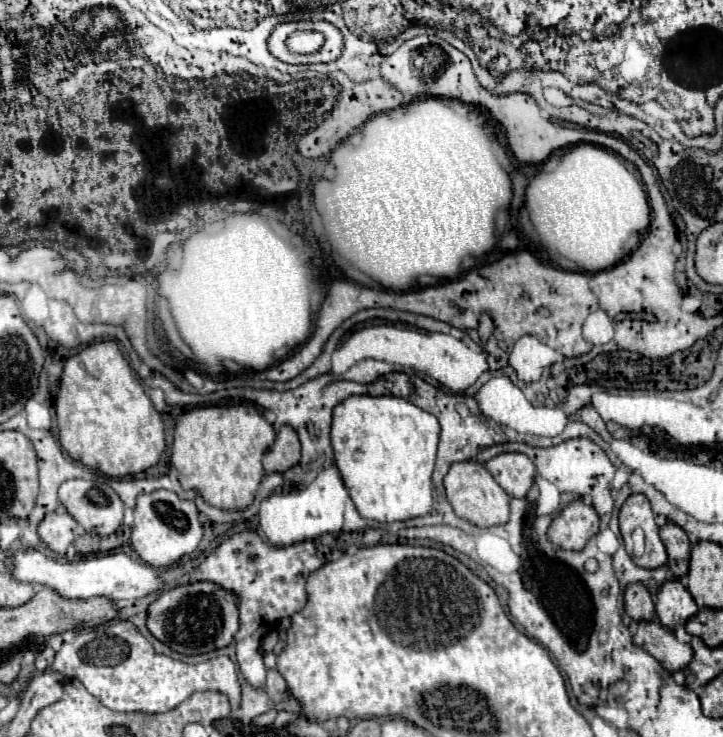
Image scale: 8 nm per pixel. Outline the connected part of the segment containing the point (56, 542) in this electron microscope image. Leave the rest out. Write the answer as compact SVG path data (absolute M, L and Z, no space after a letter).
M59 508L43 518L43 522L39 524L39 536L53 552L65 554L69 544L77 536L77 528L79 524L73 520L73 516Z

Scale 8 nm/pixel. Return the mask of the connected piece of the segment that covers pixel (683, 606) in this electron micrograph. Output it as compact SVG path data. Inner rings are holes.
M671 578L659 588L655 596L655 610L659 622L673 630L677 626L683 626L691 616L695 616L699 606L689 590L681 584L681 580Z

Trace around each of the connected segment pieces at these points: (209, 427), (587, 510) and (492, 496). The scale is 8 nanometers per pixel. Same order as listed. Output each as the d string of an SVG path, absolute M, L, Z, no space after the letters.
M251 402L193 408L175 420L171 466L177 468L181 486L197 490L207 504L223 510L243 510L255 498L255 490L265 474L261 456L273 440L273 424Z
M583 500L569 502L561 514L557 514L547 530L553 544L563 550L581 550L591 536L599 532L599 514Z
M475 460L451 464L443 484L447 498L453 504L453 510L459 518L465 518L477 526L495 526L505 524L509 520L509 494L493 480L493 476L485 470L483 464Z

